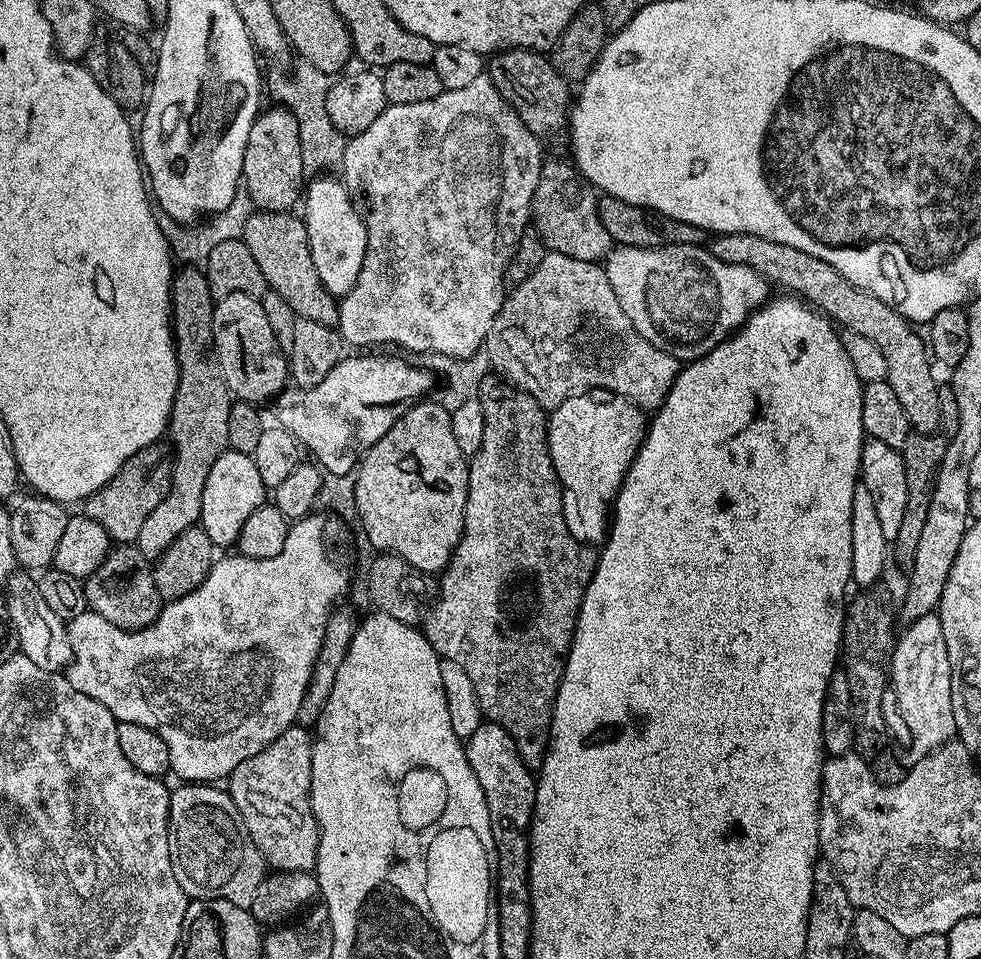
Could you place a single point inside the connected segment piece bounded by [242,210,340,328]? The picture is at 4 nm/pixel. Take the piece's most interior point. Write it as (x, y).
(278, 241)

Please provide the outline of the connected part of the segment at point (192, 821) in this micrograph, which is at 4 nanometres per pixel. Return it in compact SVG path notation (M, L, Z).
M200 782L178 786L169 793L168 811L171 866L178 886L192 900L226 900L251 909L254 894L268 867L254 845L231 793L217 785Z

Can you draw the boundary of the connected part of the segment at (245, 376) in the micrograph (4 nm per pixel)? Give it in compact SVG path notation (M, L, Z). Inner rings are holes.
M234 292L215 301L214 346L228 389L236 400L247 400L260 406L263 400L271 401L285 391L290 380L288 358L278 346L278 338L259 299Z

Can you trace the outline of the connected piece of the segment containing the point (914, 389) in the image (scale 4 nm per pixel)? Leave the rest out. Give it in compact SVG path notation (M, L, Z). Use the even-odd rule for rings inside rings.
M725 232L711 241L710 251L722 258L722 262L746 266L765 280L789 288L792 291L789 293L795 294L825 316L837 321L840 319L845 329L862 334L862 338L870 338L886 357L887 382L890 390L894 390L902 410L906 410L909 429L912 432L935 433L940 428L940 388L932 373L934 364L930 359L929 345L925 337L921 333L919 336L912 329L915 327L893 308L886 306L882 298L874 298L874 294L854 286L842 274L838 274L830 262L822 262L822 258L814 258L814 254L806 254L806 250L797 250L795 246L785 246L783 242L770 242L770 238Z

